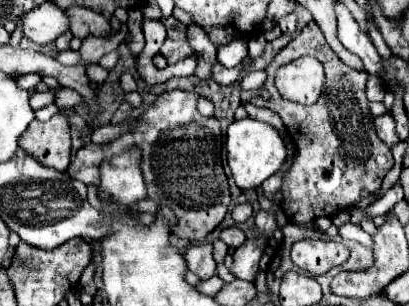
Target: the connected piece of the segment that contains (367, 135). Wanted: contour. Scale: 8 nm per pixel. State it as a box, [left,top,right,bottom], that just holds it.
[251,22,393,226]

